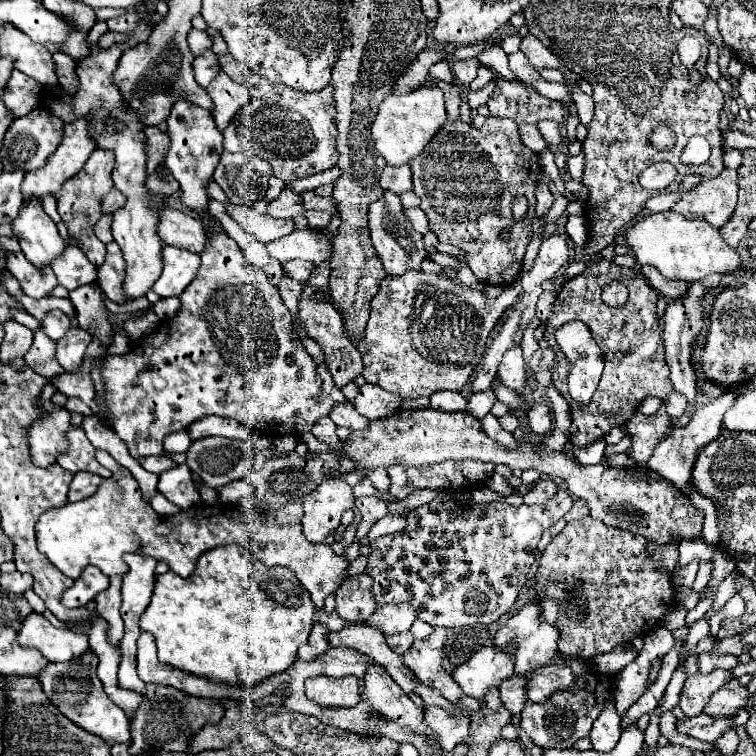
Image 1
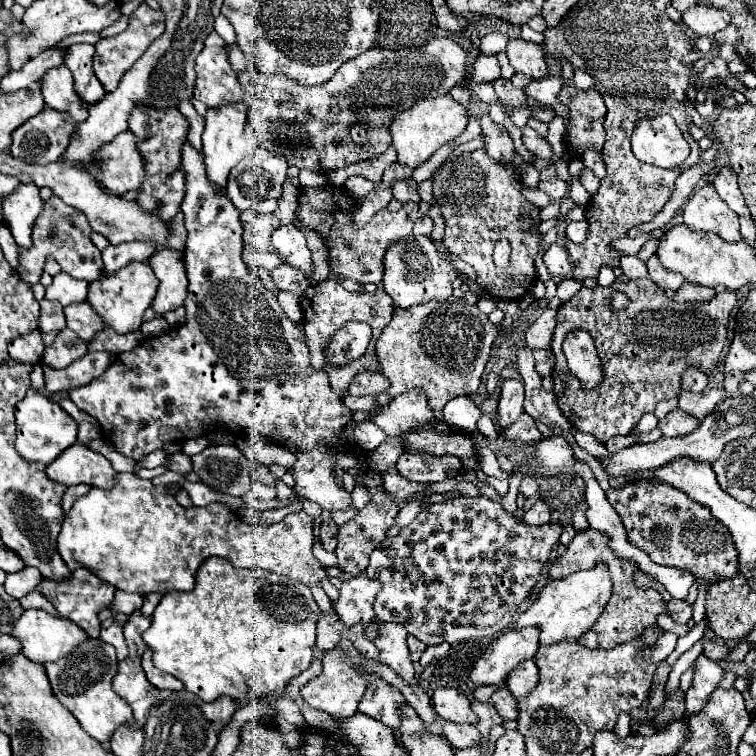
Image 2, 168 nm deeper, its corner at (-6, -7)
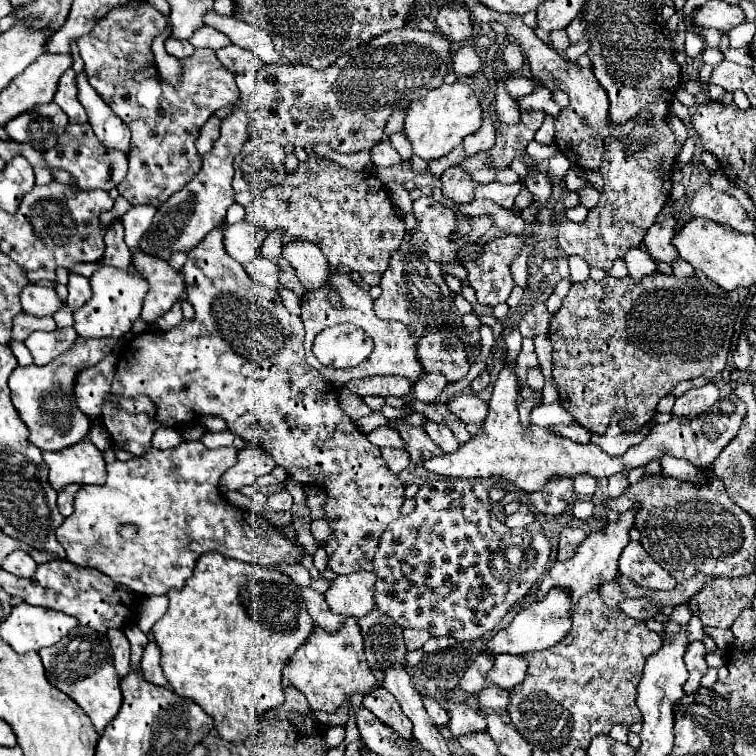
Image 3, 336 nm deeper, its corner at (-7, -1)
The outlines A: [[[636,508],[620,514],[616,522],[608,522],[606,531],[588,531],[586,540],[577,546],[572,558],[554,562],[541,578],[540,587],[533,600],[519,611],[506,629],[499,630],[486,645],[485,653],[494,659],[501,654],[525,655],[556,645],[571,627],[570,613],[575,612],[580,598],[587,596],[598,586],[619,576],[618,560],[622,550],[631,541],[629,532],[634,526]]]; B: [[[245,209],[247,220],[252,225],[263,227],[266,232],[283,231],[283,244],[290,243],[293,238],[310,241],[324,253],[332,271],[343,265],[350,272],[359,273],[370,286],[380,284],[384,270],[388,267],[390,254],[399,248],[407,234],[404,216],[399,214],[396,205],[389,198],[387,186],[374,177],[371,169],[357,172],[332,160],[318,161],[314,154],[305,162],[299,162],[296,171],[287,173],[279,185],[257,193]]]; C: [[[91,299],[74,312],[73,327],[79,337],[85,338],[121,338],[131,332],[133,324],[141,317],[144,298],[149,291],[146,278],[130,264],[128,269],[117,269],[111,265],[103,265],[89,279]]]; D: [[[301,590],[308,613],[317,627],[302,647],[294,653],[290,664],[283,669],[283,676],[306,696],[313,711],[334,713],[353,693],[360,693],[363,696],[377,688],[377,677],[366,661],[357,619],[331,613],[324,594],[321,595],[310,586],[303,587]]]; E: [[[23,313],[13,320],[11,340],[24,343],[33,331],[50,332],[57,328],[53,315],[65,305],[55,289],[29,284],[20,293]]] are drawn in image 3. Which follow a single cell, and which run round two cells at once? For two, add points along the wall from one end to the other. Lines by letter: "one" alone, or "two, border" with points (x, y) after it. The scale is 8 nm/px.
A: two, border (533, 600), (537, 601), (553, 587), (559, 587), (569, 593), (570, 612)
B: one
C: one
D: two, border (347, 618), (341, 627), (332, 633), (317, 626)
E: two, border (23, 313), (26, 312), (29, 315), (38, 317), (52, 317)

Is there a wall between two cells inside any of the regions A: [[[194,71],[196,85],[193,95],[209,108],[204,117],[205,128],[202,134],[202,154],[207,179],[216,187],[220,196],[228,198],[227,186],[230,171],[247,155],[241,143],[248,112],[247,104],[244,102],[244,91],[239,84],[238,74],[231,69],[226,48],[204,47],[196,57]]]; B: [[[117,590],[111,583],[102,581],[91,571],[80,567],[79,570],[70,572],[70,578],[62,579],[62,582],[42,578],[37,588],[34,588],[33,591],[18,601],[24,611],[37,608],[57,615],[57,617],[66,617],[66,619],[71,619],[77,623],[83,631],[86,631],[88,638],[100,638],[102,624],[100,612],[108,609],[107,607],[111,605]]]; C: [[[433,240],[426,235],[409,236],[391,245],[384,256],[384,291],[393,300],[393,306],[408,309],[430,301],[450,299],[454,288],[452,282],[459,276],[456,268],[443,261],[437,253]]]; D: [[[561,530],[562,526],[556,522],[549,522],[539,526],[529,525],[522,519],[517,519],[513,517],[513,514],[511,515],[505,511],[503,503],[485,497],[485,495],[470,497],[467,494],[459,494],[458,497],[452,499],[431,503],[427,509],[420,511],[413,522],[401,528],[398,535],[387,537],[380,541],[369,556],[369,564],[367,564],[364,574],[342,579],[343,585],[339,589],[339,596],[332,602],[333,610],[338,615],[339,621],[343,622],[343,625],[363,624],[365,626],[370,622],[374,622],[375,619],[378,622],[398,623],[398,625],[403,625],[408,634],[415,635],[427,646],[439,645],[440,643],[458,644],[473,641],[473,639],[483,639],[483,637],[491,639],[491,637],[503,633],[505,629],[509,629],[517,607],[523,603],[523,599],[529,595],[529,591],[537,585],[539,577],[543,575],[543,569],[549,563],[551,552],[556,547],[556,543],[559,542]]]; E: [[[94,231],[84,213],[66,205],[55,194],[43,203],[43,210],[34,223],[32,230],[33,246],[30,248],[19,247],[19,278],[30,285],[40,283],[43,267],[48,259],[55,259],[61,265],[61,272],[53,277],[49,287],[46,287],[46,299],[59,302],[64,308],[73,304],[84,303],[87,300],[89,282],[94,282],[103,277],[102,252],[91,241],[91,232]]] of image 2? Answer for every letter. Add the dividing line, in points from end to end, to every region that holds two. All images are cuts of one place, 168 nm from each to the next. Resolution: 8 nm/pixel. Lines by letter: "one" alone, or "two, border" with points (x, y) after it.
A: two, border (243, 101), (226, 104), (209, 108)
B: two, border (33, 589), (40, 592), (52, 604), (59, 615)
C: one
D: two, border (365, 573), (380, 583), (380, 588), (373, 602), (375, 618)
E: two, border (61, 270), (75, 278), (84, 279), (88, 282)

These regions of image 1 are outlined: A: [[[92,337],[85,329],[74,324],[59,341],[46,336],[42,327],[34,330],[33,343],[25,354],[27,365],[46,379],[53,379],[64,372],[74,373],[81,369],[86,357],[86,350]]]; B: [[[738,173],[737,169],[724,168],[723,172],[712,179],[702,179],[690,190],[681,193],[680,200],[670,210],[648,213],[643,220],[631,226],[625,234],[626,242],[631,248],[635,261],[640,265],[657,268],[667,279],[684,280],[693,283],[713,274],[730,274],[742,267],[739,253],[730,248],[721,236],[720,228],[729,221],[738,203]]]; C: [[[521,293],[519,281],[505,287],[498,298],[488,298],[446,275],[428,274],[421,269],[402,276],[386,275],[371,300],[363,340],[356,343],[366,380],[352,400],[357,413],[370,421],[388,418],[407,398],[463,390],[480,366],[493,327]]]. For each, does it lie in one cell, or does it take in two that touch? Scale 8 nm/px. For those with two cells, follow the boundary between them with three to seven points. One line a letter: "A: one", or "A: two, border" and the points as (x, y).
A: two, border (55, 342), (53, 354), (64, 370)
B: two, border (671, 209), (684, 217), (705, 219), (715, 228), (719, 229)
C: two, border (366, 383), (377, 383), (389, 392), (396, 393), (404, 399)

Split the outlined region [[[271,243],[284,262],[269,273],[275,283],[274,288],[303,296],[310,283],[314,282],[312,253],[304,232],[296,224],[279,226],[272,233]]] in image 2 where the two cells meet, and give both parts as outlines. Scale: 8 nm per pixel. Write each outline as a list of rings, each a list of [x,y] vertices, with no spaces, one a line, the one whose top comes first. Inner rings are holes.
[[[296,224],[279,226],[271,236],[272,247],[275,247],[286,265],[299,269],[313,283],[312,253],[306,241],[304,232]]]
[[[286,264],[279,265],[269,275],[271,275],[271,281],[275,283],[274,288],[292,292],[292,294],[296,294],[297,296],[303,296],[303,292],[309,288],[311,283],[302,271]]]

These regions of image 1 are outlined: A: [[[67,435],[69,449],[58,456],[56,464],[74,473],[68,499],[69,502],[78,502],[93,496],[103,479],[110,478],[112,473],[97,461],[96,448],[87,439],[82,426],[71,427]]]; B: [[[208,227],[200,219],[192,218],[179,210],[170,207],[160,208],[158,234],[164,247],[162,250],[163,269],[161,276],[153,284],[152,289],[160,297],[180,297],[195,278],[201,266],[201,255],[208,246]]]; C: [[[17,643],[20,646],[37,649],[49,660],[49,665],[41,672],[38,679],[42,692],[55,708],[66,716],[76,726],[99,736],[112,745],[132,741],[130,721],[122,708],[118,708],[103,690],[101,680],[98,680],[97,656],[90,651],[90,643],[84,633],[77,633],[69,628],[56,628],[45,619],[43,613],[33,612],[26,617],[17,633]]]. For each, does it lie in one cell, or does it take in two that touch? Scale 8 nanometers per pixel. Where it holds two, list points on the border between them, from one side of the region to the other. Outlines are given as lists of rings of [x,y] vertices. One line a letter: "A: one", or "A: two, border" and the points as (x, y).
A: two, border (74, 473), (86, 470), (92, 471), (104, 478)
B: two, border (164, 245), (169, 244), (181, 247), (199, 254)
C: two, border (89, 651), (68, 661), (49, 663)

